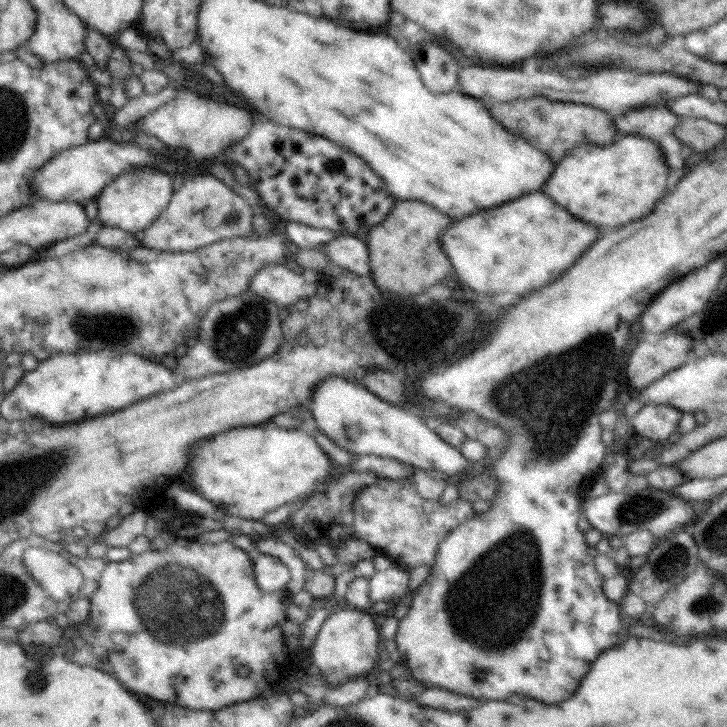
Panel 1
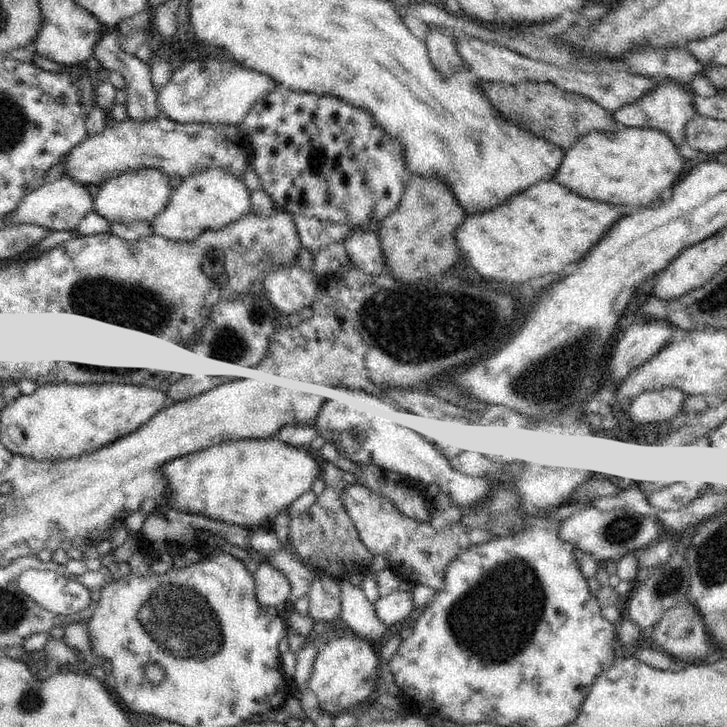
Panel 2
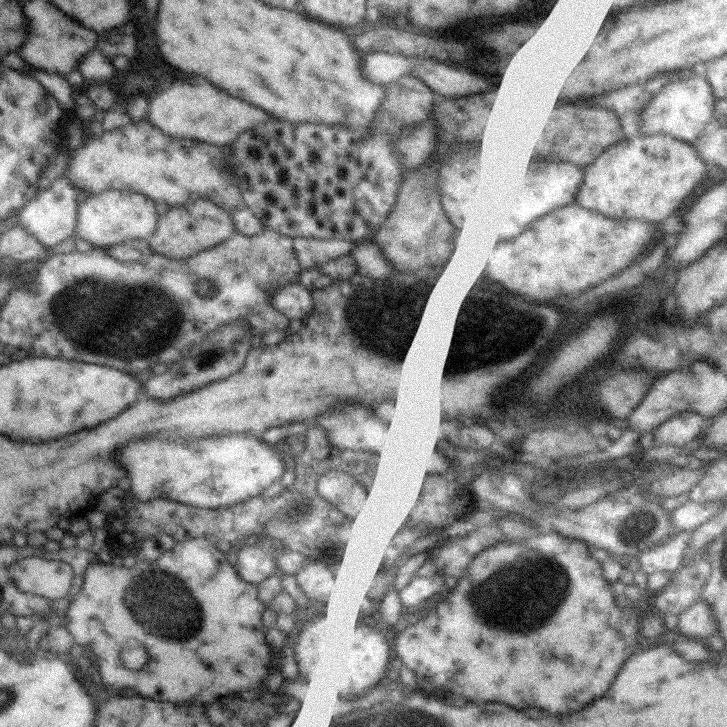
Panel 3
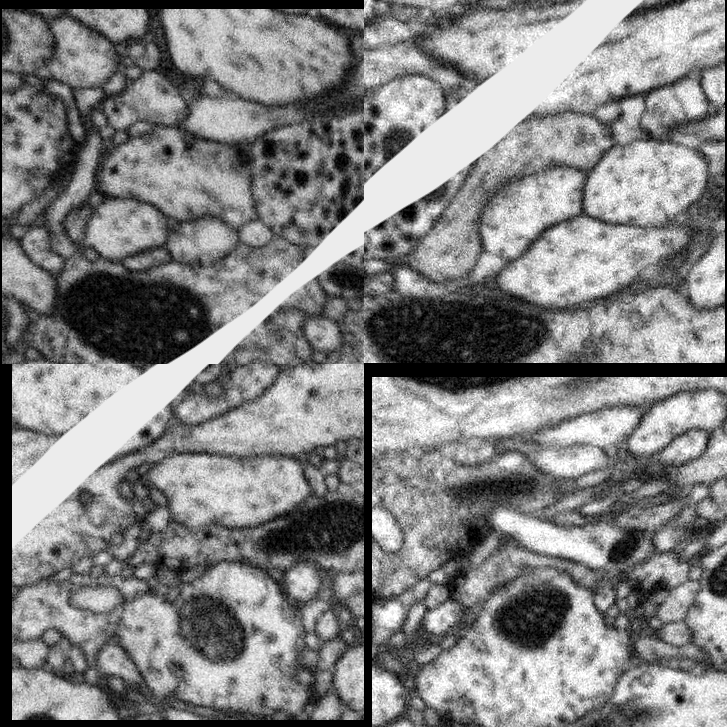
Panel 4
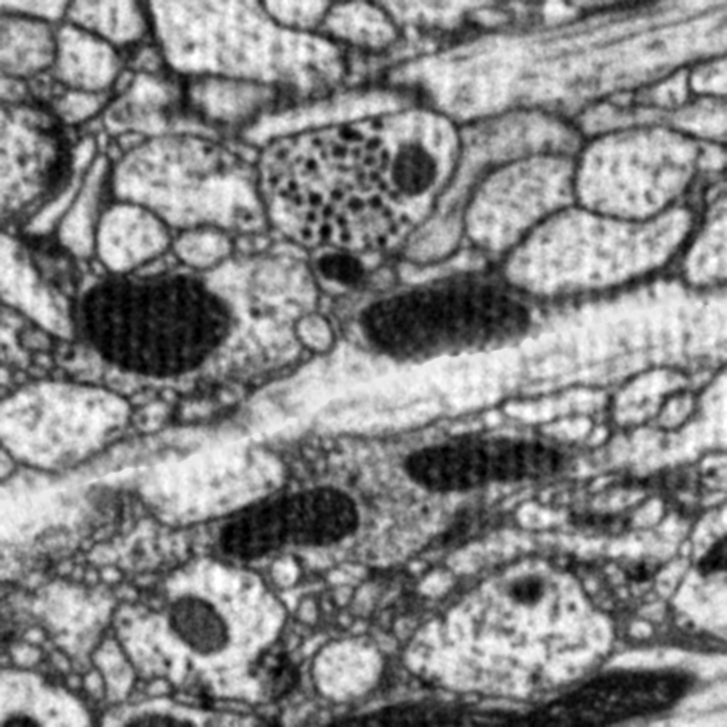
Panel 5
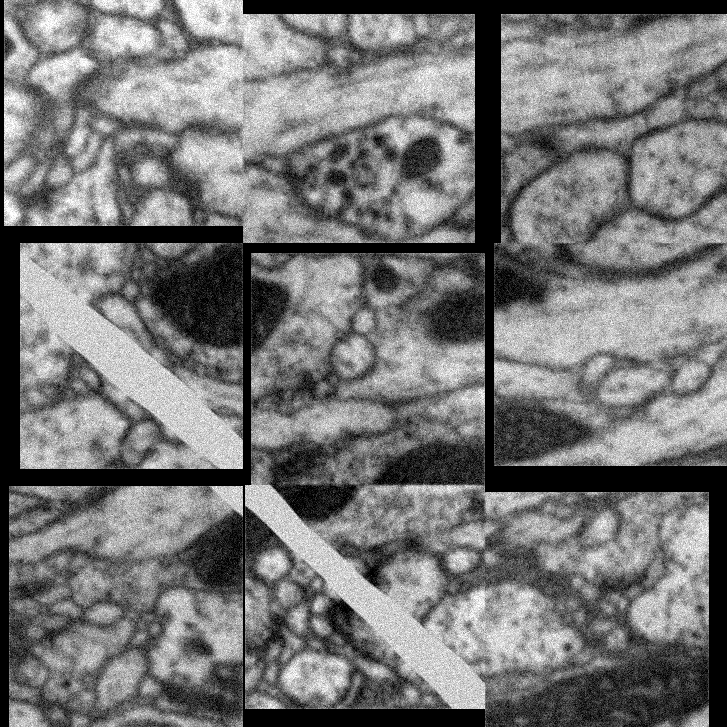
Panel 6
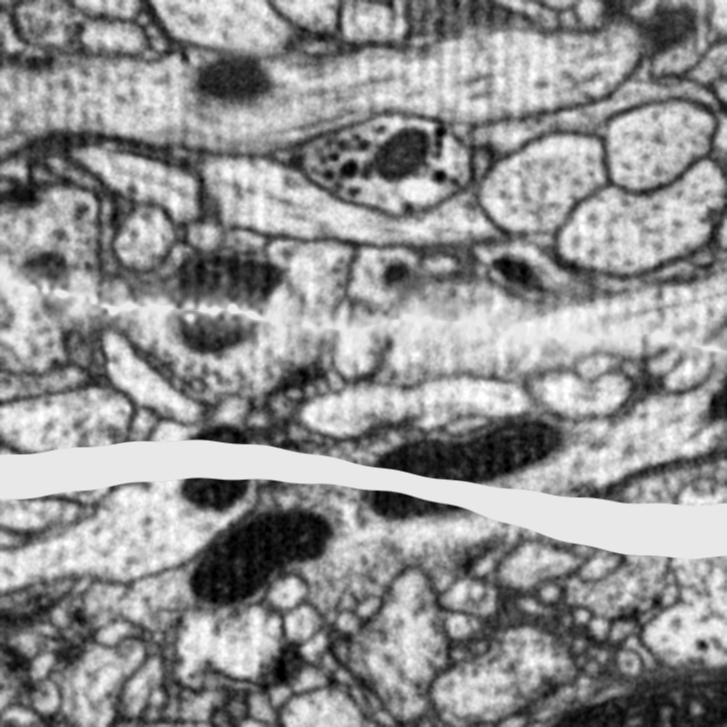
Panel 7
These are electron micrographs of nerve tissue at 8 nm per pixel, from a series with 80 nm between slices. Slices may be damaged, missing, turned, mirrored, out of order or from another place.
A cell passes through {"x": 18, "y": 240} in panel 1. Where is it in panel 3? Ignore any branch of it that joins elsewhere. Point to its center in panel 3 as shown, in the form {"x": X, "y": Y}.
{"x": 51, "y": 217}

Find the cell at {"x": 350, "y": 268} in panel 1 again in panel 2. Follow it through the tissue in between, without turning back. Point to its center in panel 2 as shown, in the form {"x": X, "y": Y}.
{"x": 366, "y": 251}

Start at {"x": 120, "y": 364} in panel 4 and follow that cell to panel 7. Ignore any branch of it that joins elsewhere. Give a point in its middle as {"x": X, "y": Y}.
{"x": 89, "y": 425}

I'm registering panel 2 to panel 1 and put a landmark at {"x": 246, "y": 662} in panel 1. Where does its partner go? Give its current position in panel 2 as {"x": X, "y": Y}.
{"x": 243, "y": 682}

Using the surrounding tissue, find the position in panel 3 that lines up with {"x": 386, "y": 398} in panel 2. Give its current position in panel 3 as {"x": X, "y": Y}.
{"x": 367, "y": 394}

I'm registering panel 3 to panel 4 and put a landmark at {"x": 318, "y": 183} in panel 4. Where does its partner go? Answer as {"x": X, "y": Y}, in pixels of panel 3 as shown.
{"x": 312, "y": 180}

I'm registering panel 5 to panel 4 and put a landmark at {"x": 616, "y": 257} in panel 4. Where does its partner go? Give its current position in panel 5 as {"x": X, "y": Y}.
{"x": 600, "y": 249}

